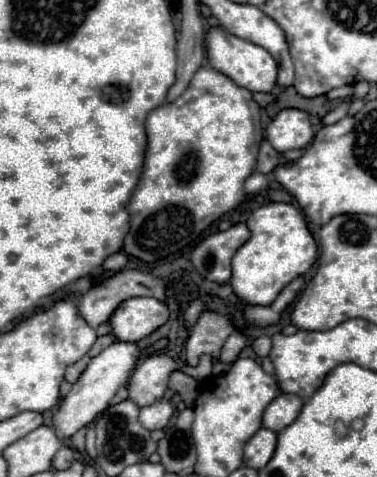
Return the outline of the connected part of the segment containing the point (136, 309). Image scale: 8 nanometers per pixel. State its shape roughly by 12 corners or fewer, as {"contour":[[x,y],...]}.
{"contour":[[150,296],[122,302],[110,326],[118,340],[136,344],[168,320]]}

